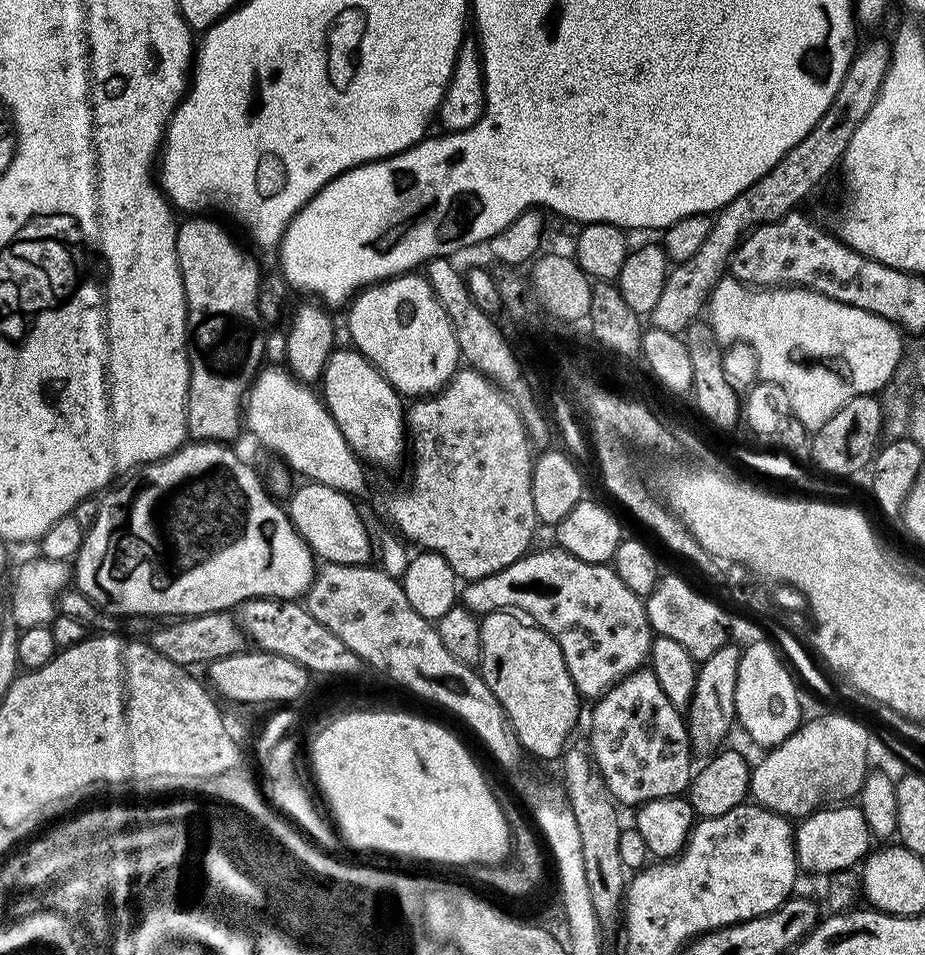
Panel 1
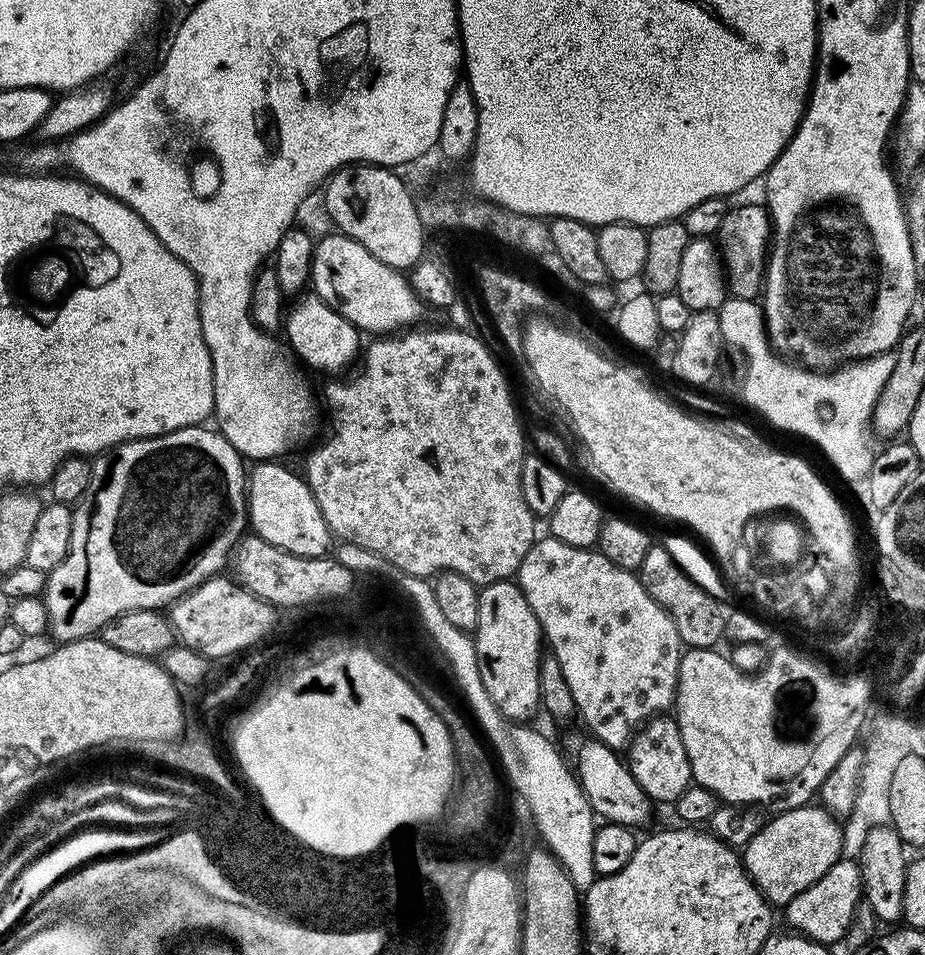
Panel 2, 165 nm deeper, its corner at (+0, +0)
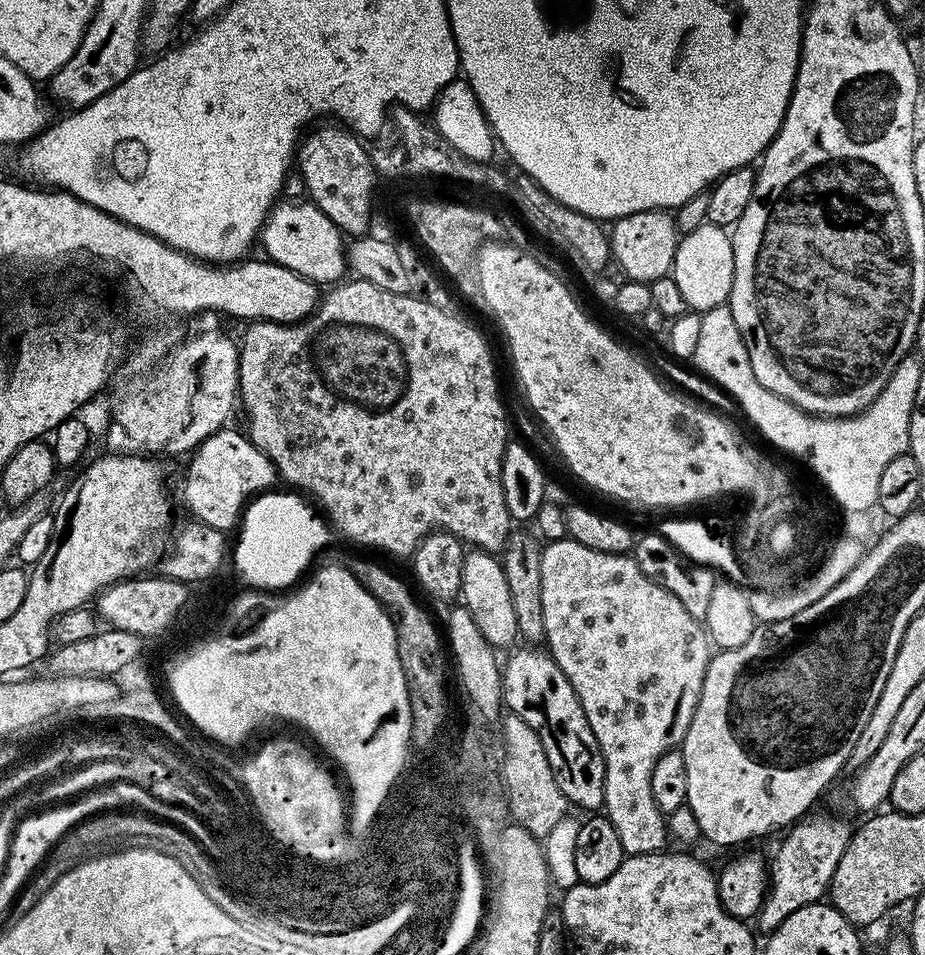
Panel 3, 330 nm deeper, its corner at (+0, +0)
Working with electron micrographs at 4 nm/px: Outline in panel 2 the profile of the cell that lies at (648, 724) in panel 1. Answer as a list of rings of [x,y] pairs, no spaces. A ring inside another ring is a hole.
[[[671,715],[653,716],[632,738],[626,749],[626,763],[632,777],[642,786],[649,800],[671,805],[693,783],[690,770],[690,758],[686,746],[682,743],[680,728]]]

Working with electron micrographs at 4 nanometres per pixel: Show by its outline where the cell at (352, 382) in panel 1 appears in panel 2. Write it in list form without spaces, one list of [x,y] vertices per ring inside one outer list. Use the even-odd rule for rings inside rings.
[[[309,294],[305,300],[297,299],[292,309],[287,309],[282,320],[282,329],[288,335],[286,344],[301,361],[305,360],[312,368],[328,374],[340,374],[343,368],[351,369],[357,363],[362,352],[362,333],[355,328],[338,310],[331,308],[325,300],[315,294]]]

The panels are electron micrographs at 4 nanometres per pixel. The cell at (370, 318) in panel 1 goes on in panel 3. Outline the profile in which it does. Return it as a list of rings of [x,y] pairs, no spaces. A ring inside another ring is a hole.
[[[311,202],[280,203],[264,217],[258,233],[259,243],[264,243],[263,255],[273,264],[286,266],[317,285],[328,286],[339,281],[346,272],[346,250],[343,241],[340,242],[340,229]]]

